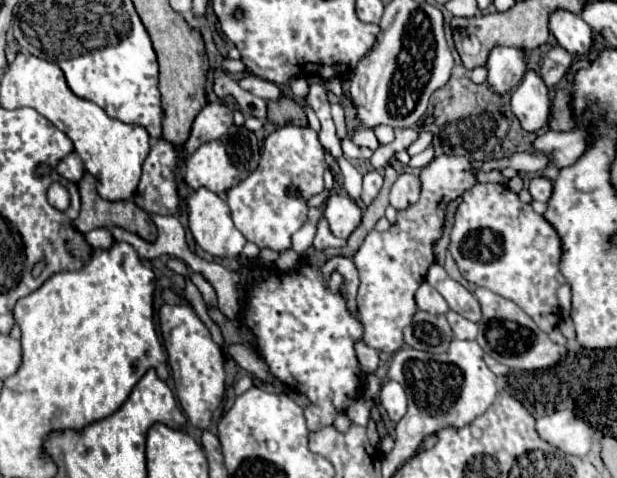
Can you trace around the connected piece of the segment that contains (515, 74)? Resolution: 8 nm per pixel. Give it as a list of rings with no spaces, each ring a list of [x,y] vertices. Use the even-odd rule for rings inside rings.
[[[496,48],[488,58],[488,84],[496,94],[508,92],[512,86],[518,86],[522,76],[528,70],[530,52],[518,48]]]

